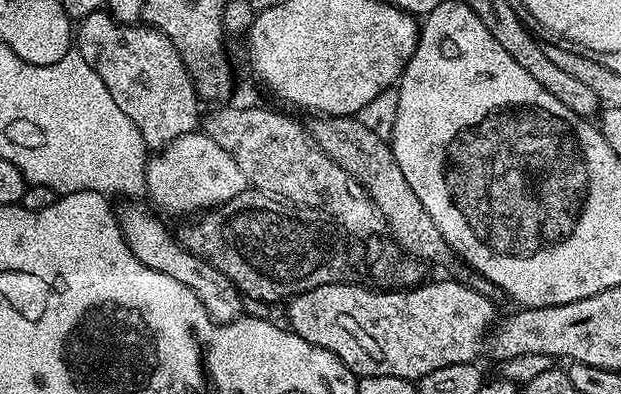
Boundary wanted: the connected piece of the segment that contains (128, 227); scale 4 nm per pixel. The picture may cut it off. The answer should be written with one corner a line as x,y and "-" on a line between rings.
127,202
118,213
119,228
123,231
123,241
129,246
129,250
149,270
157,270
157,274
169,274
181,286
189,286
201,298
205,310
215,319
216,324
228,324
231,320
237,320
244,315
245,297
239,288
217,266
202,260
200,256
183,247
178,239
171,237
171,232
146,208
143,202

